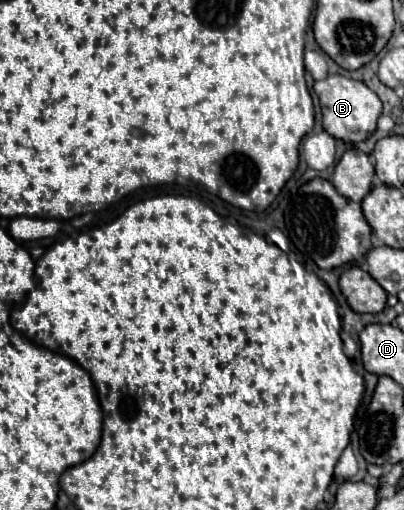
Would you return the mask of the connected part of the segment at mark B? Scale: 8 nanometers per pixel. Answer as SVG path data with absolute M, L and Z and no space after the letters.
M332 74L324 80L318 80L314 84L314 92L318 94L322 104L322 124L328 134L350 144L368 140L374 134L376 122L382 114L382 102L364 82L346 78L342 74Z

